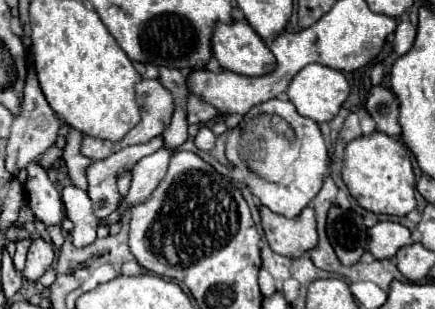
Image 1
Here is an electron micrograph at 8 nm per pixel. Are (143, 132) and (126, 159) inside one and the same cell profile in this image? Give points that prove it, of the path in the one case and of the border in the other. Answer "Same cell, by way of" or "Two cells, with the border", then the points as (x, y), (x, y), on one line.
Two cells, with the border (119, 150), (125, 149), (126, 147), (132, 145), (148, 143), (148, 141), (151, 141), (152, 139), (154, 139), (154, 137), (162, 136)

